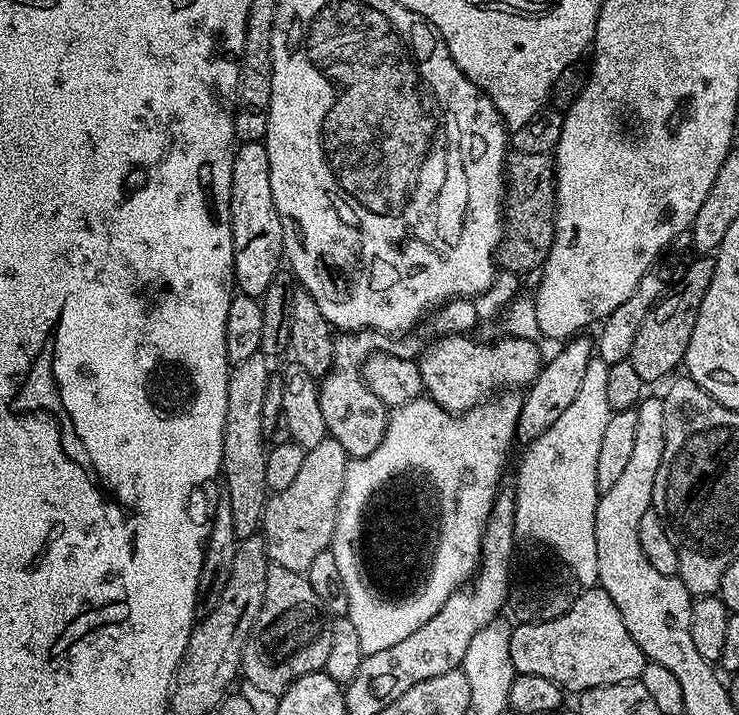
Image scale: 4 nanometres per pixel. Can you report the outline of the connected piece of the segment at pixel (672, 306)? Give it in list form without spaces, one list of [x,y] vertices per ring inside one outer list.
[[[700,254],[695,258],[697,260],[677,282],[676,289],[669,296],[668,293],[661,295],[650,314],[646,314],[642,330],[638,330],[638,338],[634,338],[634,350],[630,359],[638,378],[645,382],[667,381],[673,375],[671,372],[684,363],[686,346],[690,346],[690,334],[694,334],[694,322],[698,322],[698,309],[702,307],[702,298],[706,298],[706,290],[710,290],[710,278],[714,278],[716,265],[711,255]]]

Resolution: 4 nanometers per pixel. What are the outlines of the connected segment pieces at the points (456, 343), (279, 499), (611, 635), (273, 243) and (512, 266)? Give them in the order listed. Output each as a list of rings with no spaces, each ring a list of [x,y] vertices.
[[[465,334],[433,339],[418,356],[424,392],[453,414],[466,413],[501,390],[523,389],[535,380],[542,367],[538,343],[532,340],[505,335],[497,344],[479,344],[472,338]]]
[[[328,435],[322,442],[318,442],[318,446],[305,451],[302,466],[298,469],[294,482],[290,482],[290,486],[286,486],[286,490],[269,495],[268,504],[264,507],[262,535],[264,549],[271,563],[286,566],[286,570],[307,573],[310,562],[314,562],[314,558],[318,558],[318,554],[329,551],[349,461],[348,452],[342,450],[342,442],[338,442]]]
[[[597,586],[583,589],[570,610],[566,610],[566,614],[558,618],[533,624],[517,623],[510,634],[510,662],[517,674],[538,674],[538,678],[550,678],[550,682],[569,693],[579,694],[594,686],[626,684],[629,680],[639,680],[646,657],[638,642],[630,638],[630,630],[626,630],[626,622],[622,622],[622,614],[618,614],[618,606],[614,606],[610,594]]]
[[[255,140],[254,142],[243,142],[236,149],[236,157],[232,163],[232,193],[230,194],[230,218],[232,219],[232,241],[234,242],[234,266],[233,274],[236,275],[235,287],[245,296],[263,297],[264,291],[274,282],[276,273],[281,271],[284,255],[284,231],[282,222],[278,218],[278,210],[274,206],[274,194],[270,190],[270,158],[266,154],[266,146],[263,142]]]
[[[512,152],[506,161],[504,235],[496,248],[497,265],[506,272],[535,273],[550,254],[555,229],[556,177],[553,161],[542,154]]]

